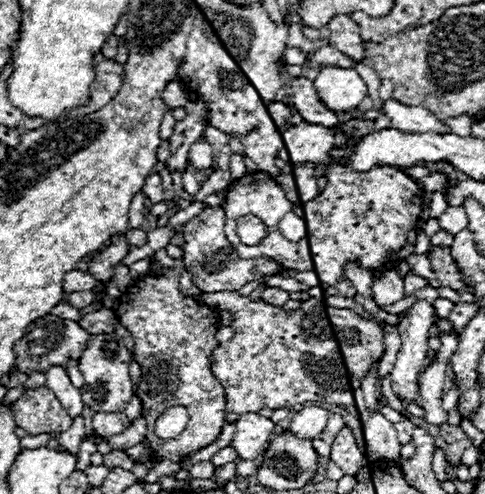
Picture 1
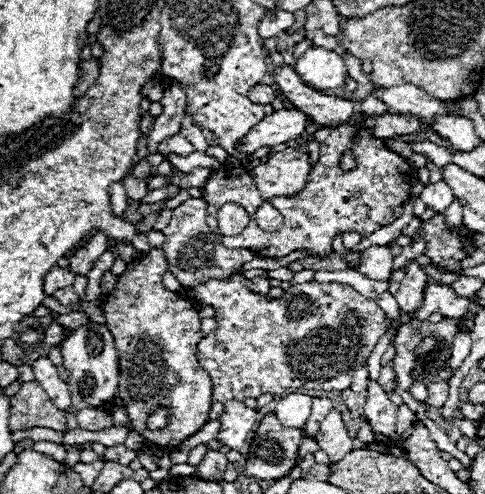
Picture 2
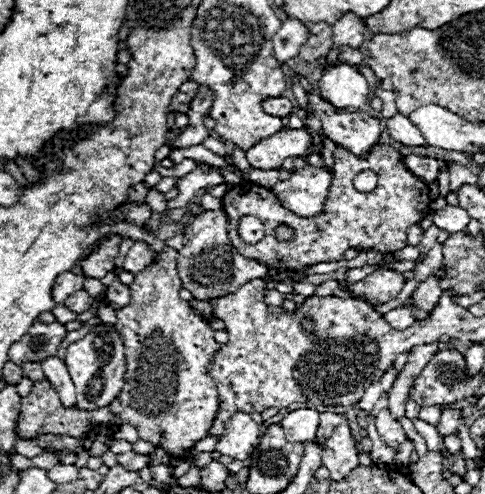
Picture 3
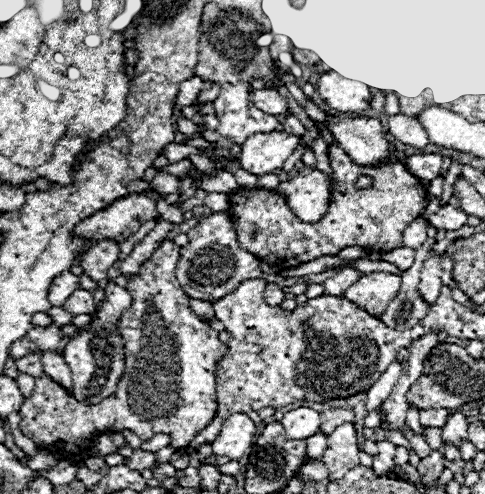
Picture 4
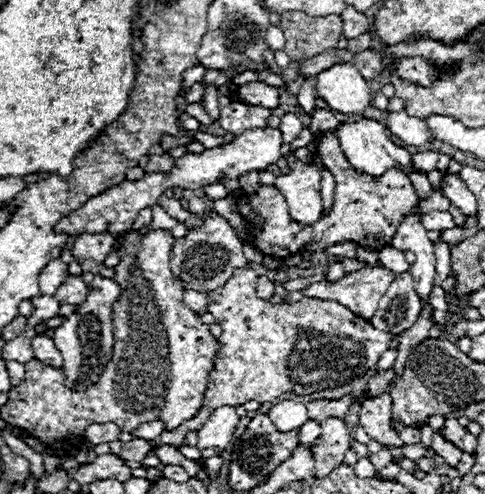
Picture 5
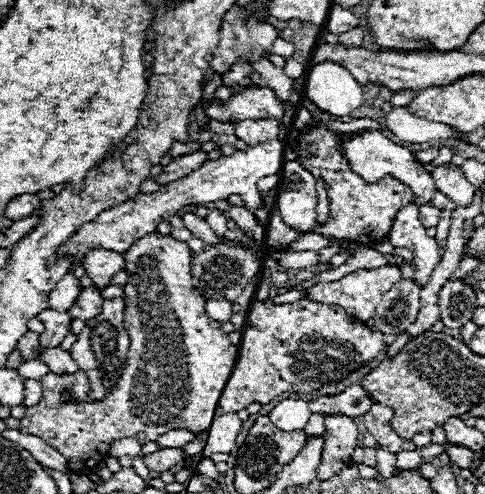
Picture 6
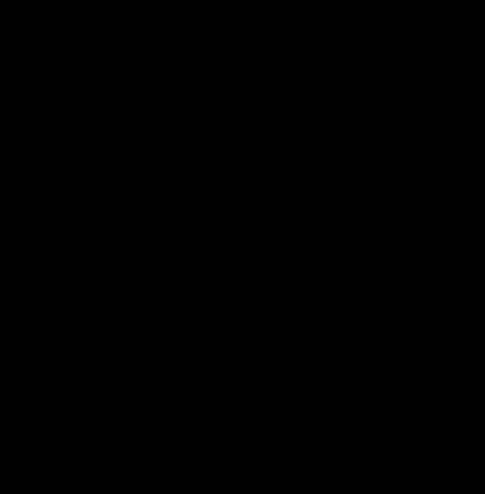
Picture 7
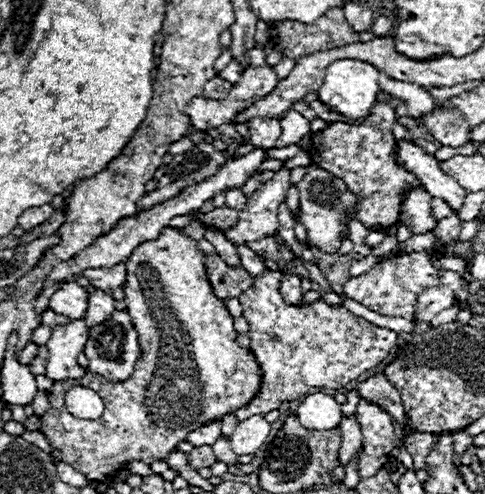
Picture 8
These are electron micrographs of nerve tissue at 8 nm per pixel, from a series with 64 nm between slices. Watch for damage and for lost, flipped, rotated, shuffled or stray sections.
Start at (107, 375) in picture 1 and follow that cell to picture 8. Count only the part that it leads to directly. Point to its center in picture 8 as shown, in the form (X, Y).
(114, 346)

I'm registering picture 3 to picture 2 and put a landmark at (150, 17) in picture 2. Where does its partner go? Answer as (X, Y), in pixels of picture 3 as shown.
(175, 26)

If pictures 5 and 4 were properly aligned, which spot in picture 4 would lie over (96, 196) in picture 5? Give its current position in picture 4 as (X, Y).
(101, 207)

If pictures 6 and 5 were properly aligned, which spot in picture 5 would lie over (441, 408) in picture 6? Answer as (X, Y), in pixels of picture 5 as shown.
(434, 410)

